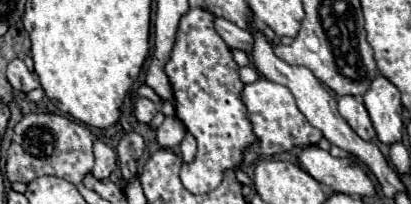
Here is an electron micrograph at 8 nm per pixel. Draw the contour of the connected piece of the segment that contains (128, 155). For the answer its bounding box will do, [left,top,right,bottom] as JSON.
[117,133,143,183]

